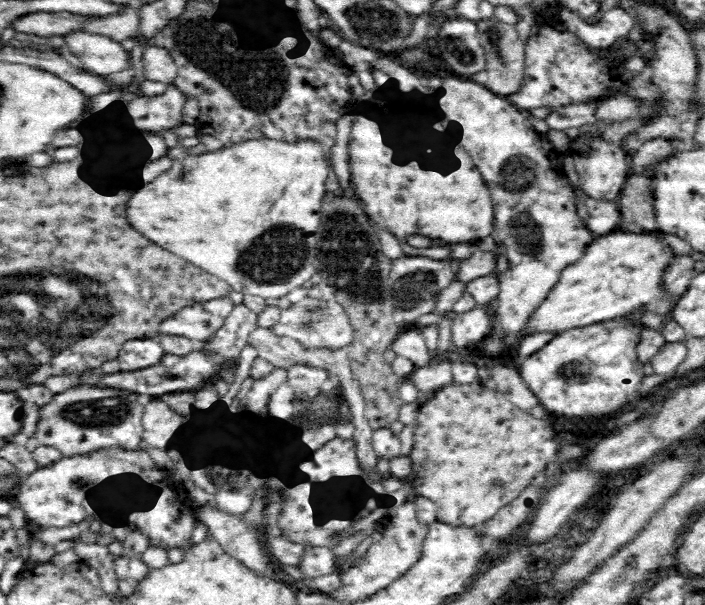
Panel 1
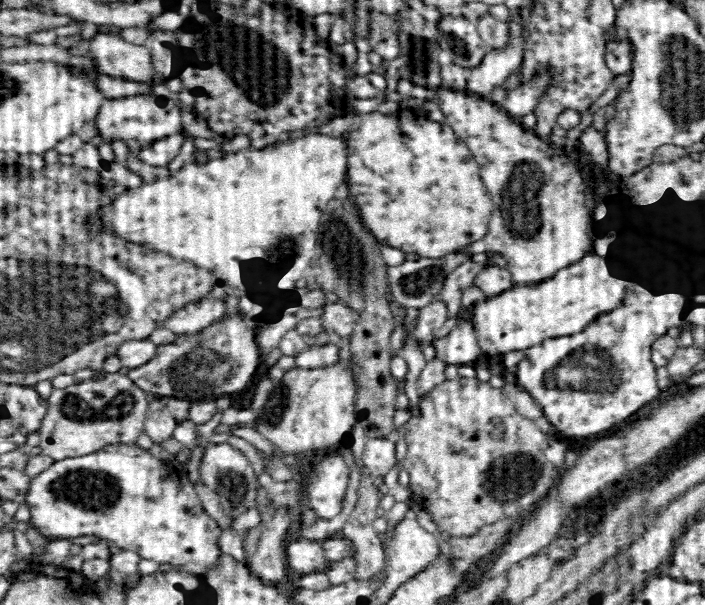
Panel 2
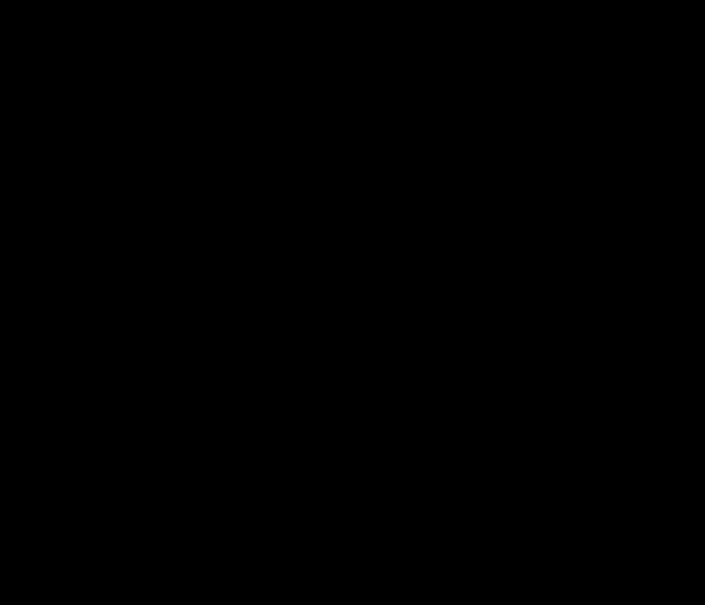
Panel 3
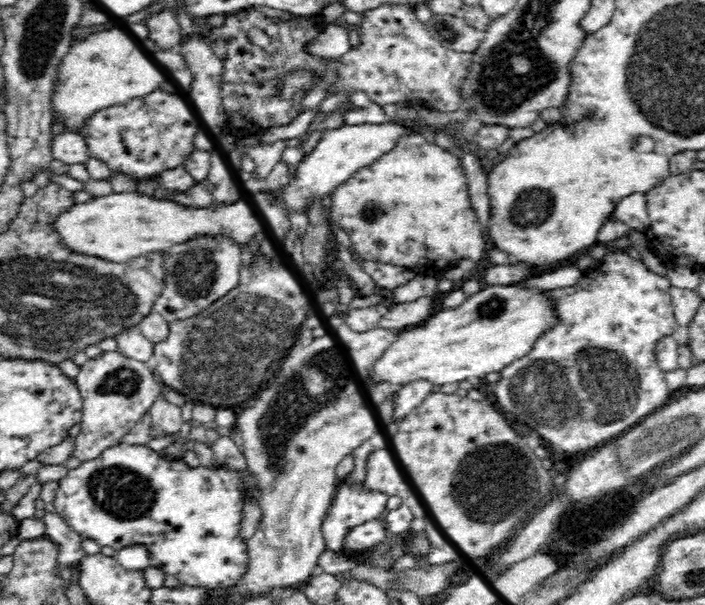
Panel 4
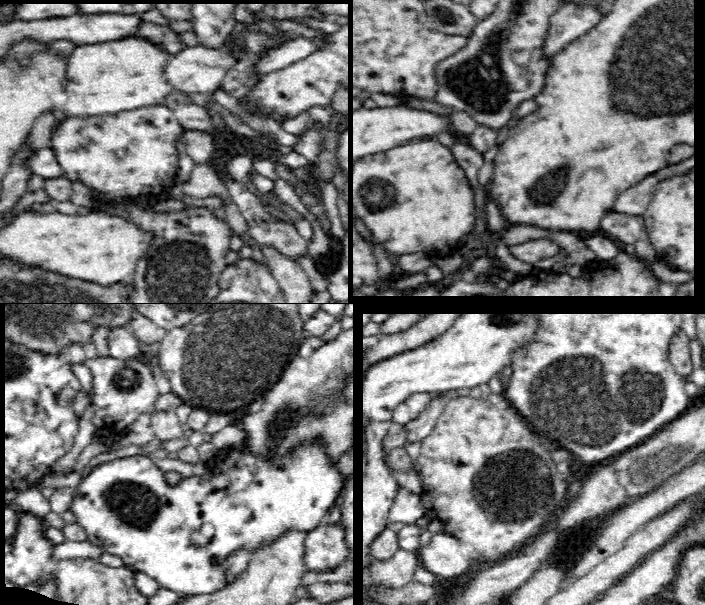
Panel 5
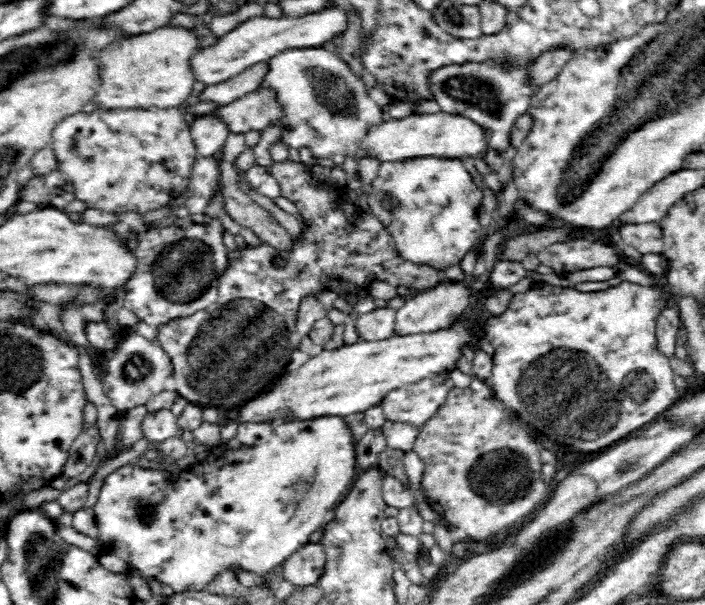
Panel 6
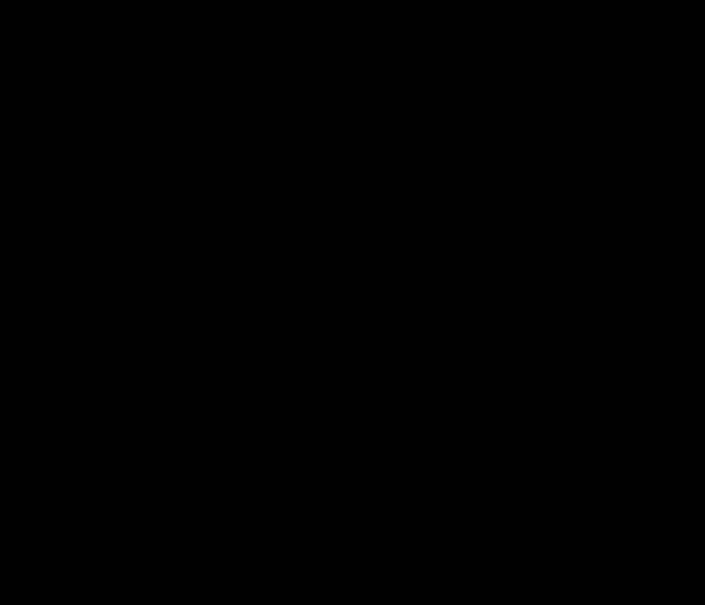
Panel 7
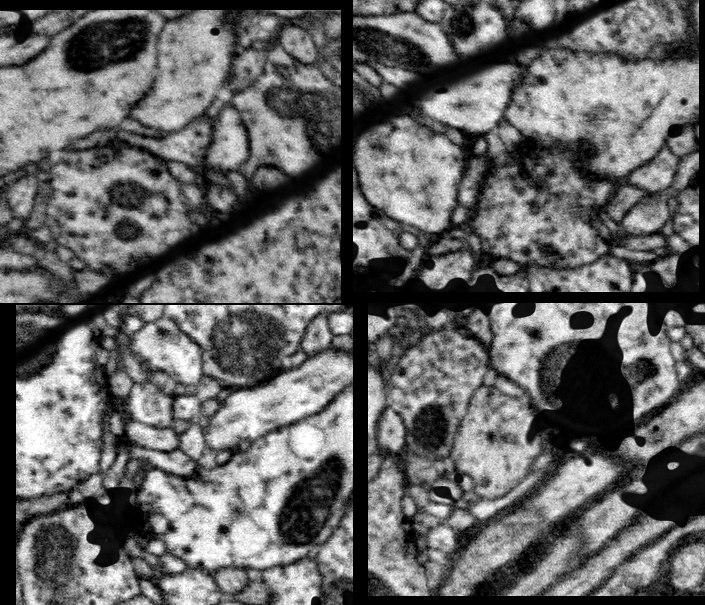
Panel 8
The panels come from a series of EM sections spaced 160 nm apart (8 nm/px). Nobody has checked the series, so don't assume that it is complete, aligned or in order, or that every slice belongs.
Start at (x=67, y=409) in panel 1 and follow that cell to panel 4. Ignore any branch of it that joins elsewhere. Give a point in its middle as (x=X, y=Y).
(x=117, y=392)

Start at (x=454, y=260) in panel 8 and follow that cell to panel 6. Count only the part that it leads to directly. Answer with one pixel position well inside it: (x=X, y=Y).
(x=426, y=313)

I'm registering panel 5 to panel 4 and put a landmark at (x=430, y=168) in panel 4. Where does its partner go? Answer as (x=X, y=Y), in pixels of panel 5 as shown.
(x=431, y=153)

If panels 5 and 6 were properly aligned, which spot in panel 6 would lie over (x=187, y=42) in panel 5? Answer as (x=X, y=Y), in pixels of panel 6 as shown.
(x=192, y=39)

